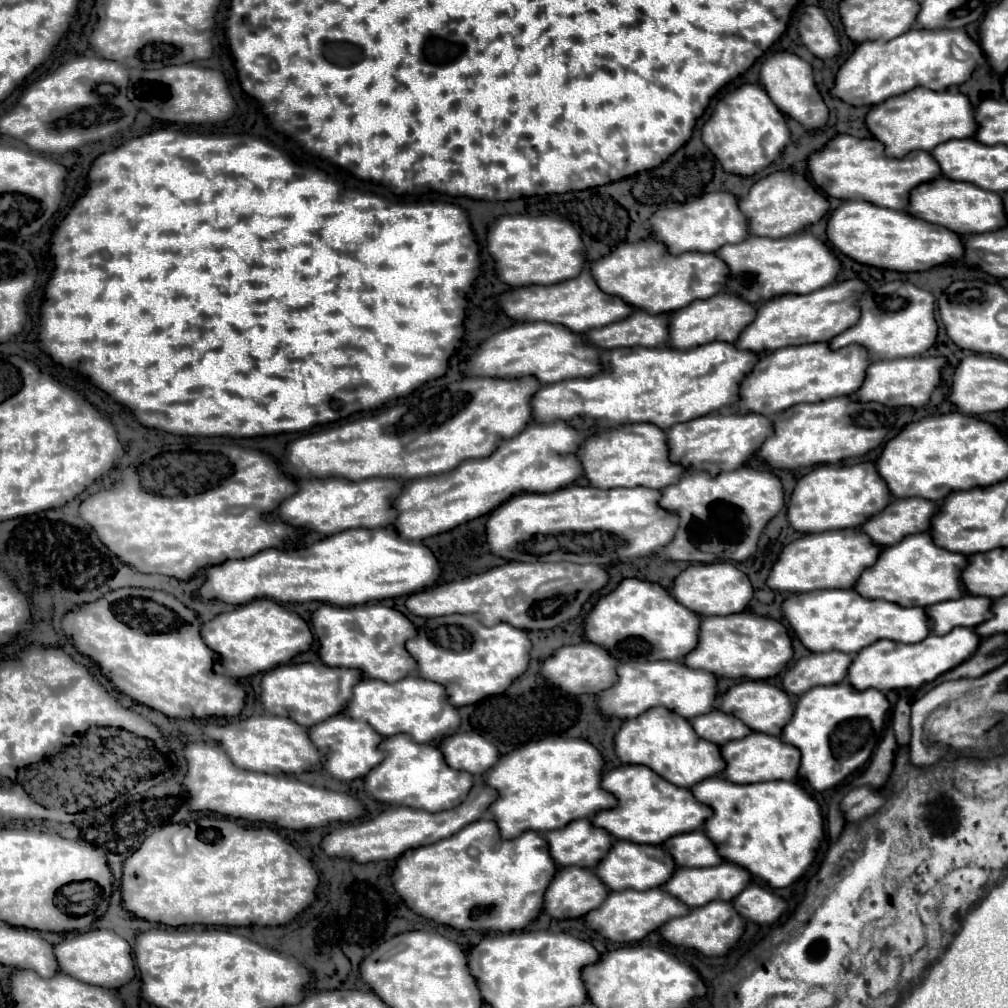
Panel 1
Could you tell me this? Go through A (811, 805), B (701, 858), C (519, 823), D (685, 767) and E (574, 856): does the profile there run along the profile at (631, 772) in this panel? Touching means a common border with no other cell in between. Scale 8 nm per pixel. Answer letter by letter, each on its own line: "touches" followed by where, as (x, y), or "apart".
A: touches (703, 803)
B: touches (681, 834)
C: touches (609, 793)
D: touches (658, 774)
E: touches (602, 827)

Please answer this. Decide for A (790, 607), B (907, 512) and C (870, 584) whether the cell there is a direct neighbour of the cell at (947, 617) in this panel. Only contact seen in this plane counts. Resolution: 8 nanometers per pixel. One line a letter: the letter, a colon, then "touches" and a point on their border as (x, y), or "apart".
A: touches (930, 620)
B: apart
C: touches (947, 599)

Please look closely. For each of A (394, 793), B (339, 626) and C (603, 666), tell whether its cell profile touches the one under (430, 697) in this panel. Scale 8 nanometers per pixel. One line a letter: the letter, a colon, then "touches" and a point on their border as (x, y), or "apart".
A: touches (411, 737)
B: touches (388, 681)
C: apart

